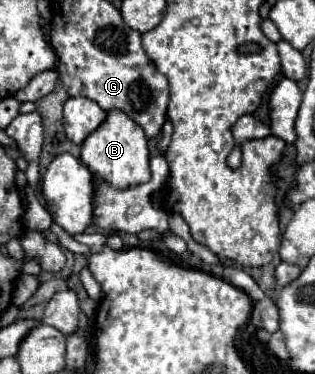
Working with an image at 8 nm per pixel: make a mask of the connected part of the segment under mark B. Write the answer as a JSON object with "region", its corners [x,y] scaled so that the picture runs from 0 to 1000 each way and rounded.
{"region":[[[352,297],[333,334],[289,356],[257,388],[257,430],[365,505],[410,505],[479,479],[473,393],[454,345],[384,297]]]}

